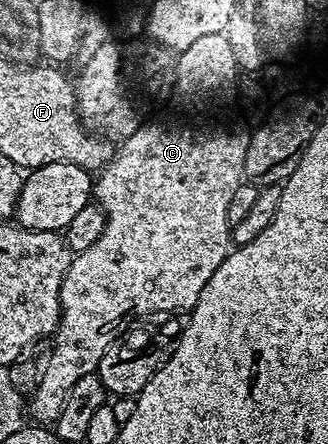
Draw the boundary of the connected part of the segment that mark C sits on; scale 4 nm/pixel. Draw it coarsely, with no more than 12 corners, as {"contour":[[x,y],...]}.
{"contour":[[223,33],[94,178],[29,396],[54,426],[128,325],[194,309],[244,184]]}

